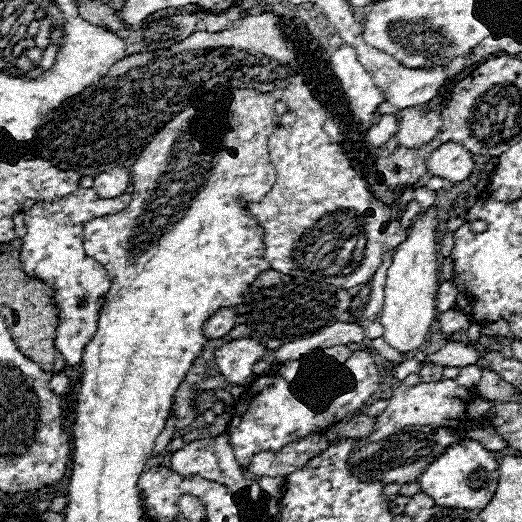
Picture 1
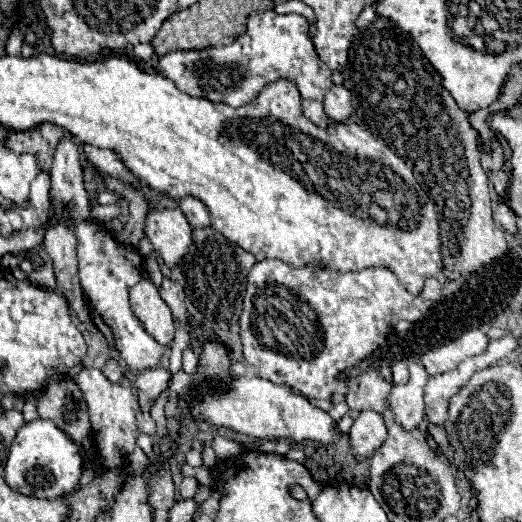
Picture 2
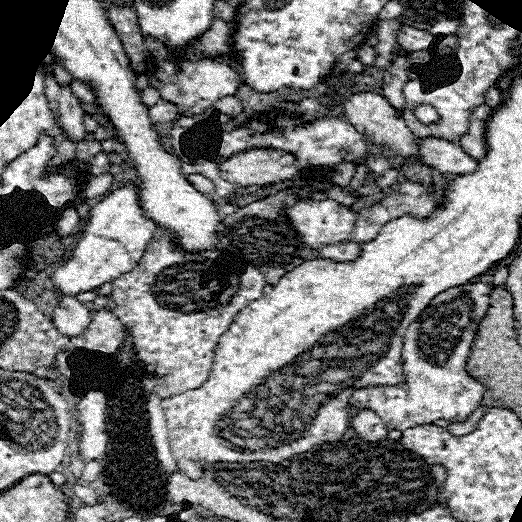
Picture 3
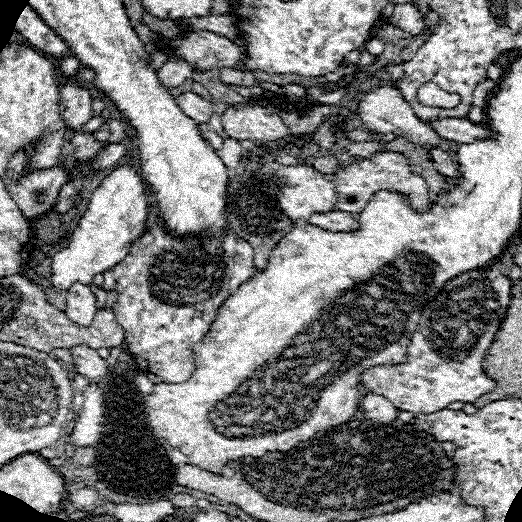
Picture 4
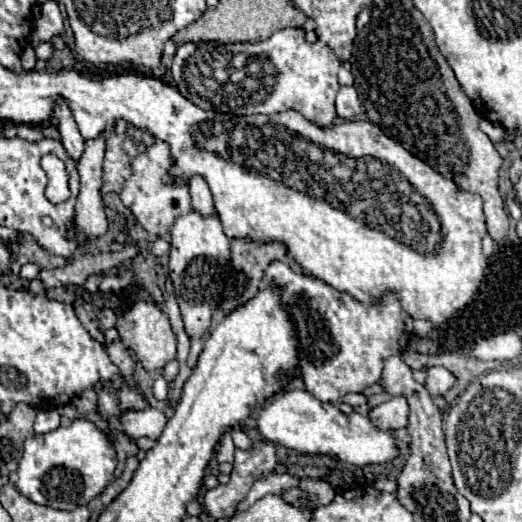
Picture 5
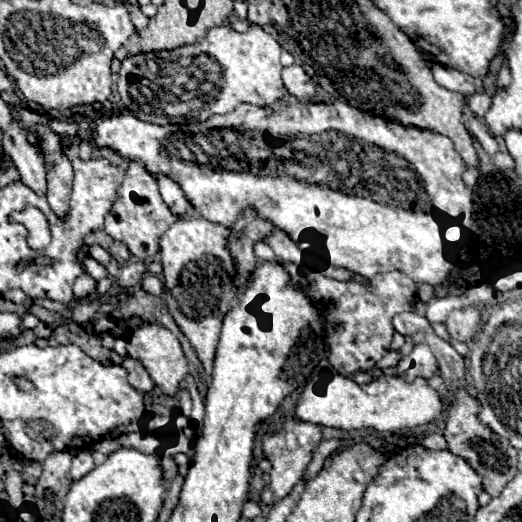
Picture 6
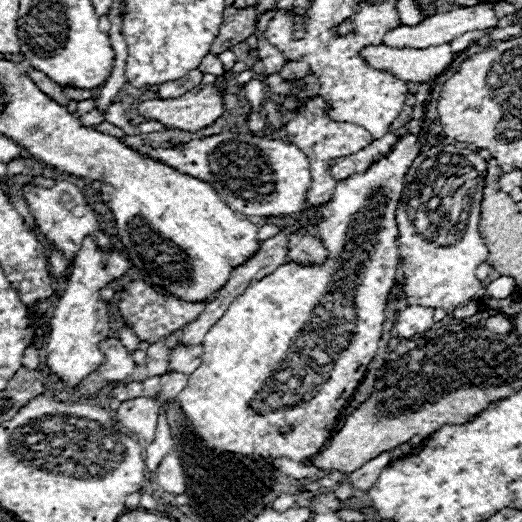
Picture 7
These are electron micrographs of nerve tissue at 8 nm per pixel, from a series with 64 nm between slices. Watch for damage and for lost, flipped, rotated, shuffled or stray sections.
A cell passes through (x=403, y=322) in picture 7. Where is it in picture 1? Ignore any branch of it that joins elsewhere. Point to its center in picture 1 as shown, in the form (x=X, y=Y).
(x=109, y=183)

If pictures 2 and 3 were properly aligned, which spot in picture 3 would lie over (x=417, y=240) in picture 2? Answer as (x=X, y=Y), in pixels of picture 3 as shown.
(x=212, y=426)

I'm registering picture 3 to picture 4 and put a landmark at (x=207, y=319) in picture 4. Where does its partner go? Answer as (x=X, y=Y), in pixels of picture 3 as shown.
(x=219, y=324)

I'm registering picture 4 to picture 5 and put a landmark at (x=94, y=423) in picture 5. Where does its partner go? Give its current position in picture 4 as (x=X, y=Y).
(x=201, y=22)

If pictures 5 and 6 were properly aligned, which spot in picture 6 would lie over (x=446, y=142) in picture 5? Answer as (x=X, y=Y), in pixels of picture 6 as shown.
(x=401, y=95)

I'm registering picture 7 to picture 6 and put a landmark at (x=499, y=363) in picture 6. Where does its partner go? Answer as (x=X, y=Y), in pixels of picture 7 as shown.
(x=88, y=436)

